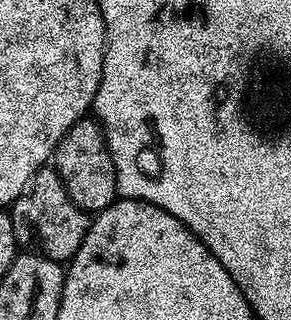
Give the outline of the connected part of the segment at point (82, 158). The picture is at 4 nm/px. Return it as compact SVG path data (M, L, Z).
M84 118L78 120L57 142L53 167L65 190L68 198L88 214L104 212L117 199L115 187L115 167L113 158L107 149L107 142L103 139L102 127L94 119Z

